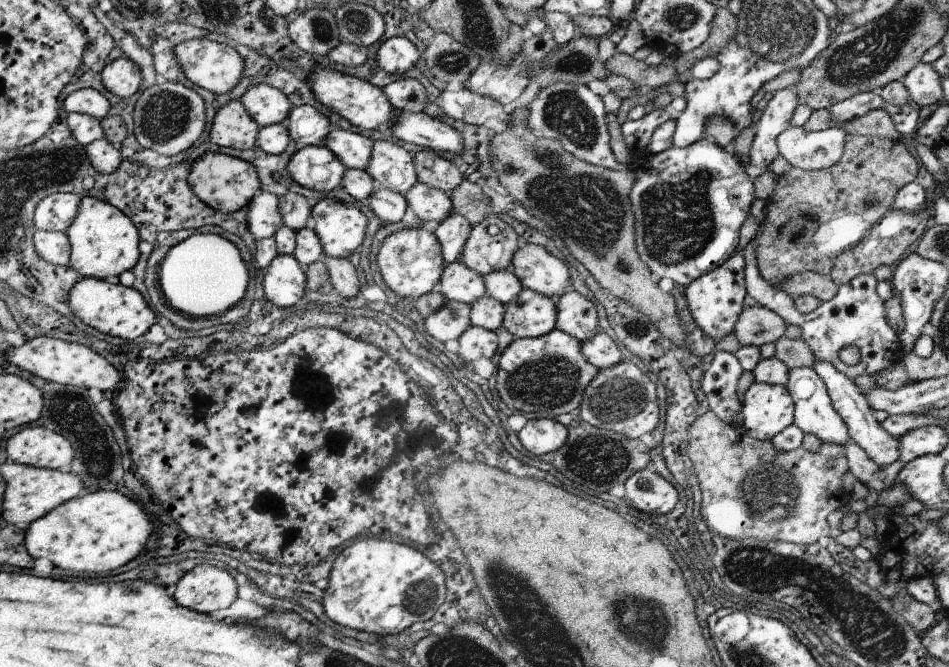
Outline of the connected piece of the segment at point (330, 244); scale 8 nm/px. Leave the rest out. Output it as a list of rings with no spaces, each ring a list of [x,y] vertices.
[[[324,197],[312,207],[311,216],[316,222],[313,231],[319,236],[324,255],[348,259],[362,244],[366,216],[356,204]]]

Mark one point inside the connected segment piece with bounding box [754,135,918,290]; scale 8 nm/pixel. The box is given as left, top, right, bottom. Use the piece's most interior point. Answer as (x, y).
(811, 216)

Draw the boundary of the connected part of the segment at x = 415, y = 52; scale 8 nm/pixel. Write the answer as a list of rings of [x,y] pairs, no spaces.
[[[404,36],[385,38],[378,46],[375,59],[378,66],[388,74],[404,74],[406,71],[415,71],[415,64],[421,54],[417,44]]]

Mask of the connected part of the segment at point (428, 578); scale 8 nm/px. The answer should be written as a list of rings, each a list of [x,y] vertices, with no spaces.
[[[368,538],[362,542],[354,542],[346,550],[340,552],[340,556],[334,562],[332,574],[330,574],[329,586],[324,592],[322,606],[330,620],[354,628],[379,634],[387,637],[389,634],[398,634],[402,630],[412,626],[414,622],[426,622],[430,620],[436,611],[444,604],[446,586],[444,586],[444,574],[435,562],[428,560],[422,549],[418,550],[411,544],[398,544],[390,540],[376,540]]]

